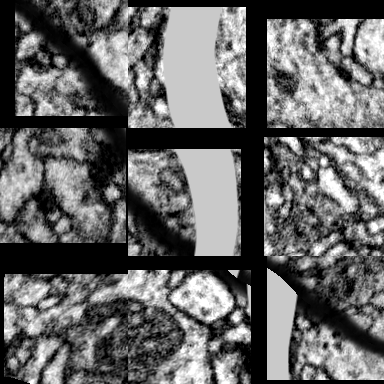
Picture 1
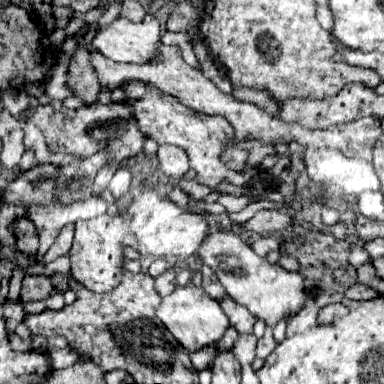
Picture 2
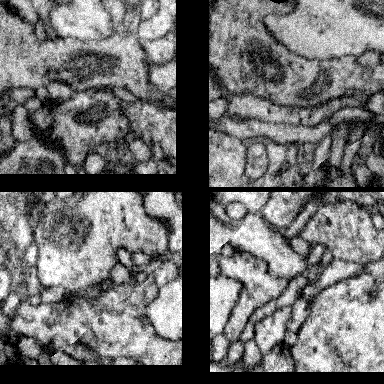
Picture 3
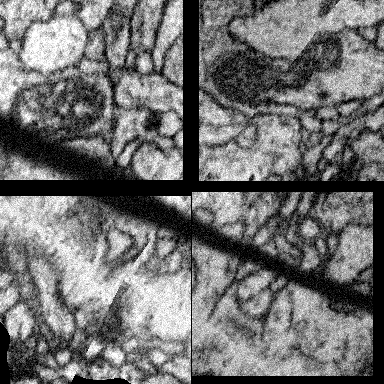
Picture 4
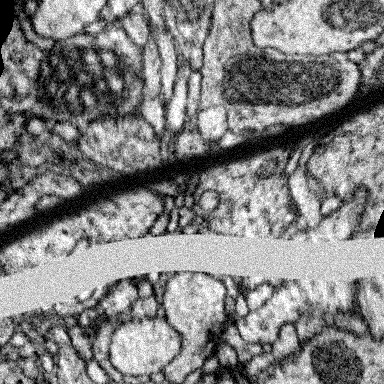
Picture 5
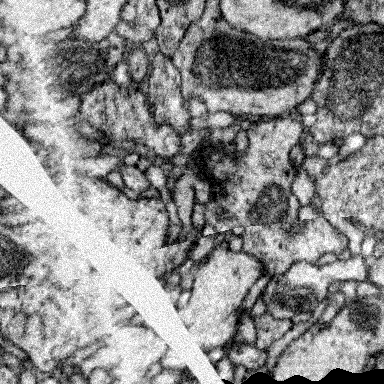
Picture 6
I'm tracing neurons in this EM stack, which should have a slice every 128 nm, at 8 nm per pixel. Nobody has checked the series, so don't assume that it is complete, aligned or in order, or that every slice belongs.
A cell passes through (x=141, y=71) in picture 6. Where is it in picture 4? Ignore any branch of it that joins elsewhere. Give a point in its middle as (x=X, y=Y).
(x=117, y=30)

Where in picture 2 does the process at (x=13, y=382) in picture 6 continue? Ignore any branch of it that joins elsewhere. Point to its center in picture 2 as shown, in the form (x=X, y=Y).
(x=35, y=289)

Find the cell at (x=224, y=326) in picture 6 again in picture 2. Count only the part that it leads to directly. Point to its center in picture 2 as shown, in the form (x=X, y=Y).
(x=244, y=321)

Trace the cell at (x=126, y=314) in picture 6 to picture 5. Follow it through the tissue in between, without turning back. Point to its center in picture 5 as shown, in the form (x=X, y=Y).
(x=119, y=300)

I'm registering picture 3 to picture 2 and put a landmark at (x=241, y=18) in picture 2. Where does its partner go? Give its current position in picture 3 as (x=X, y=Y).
(x=240, y=33)

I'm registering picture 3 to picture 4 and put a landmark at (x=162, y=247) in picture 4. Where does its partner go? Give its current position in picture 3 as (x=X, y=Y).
(x=128, y=287)

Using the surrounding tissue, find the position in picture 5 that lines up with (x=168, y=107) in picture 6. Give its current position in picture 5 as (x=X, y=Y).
(x=188, y=135)

